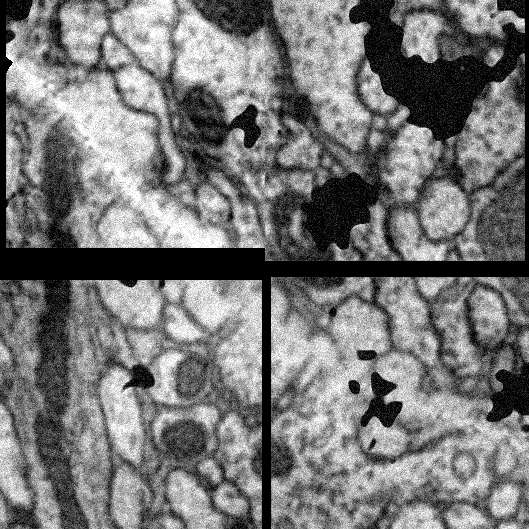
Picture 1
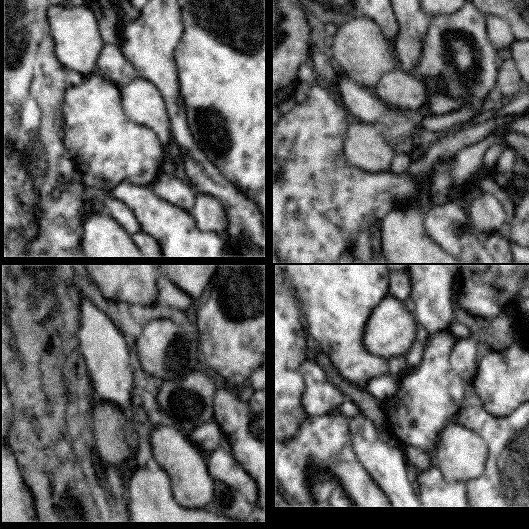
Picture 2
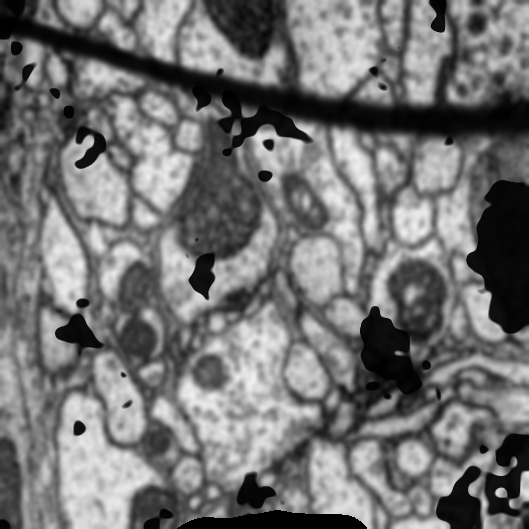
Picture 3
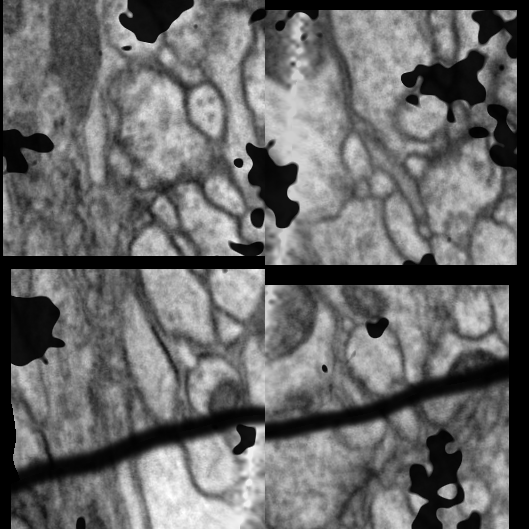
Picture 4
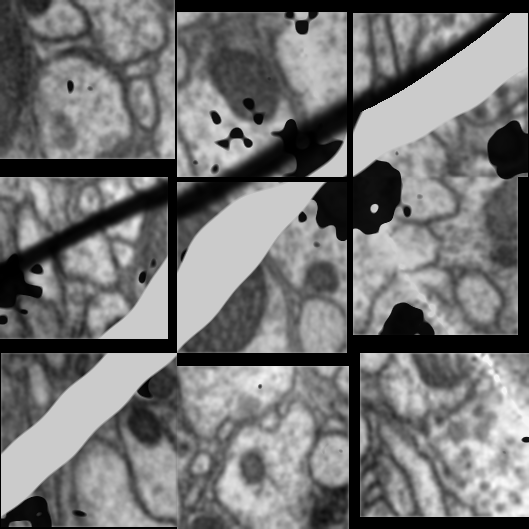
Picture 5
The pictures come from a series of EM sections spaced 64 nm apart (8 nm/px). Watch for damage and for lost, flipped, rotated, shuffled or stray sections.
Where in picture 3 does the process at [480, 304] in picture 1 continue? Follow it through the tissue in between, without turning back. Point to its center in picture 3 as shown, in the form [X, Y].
[463, 274]

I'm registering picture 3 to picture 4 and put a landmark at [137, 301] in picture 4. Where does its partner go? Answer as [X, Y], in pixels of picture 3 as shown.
[56, 191]

